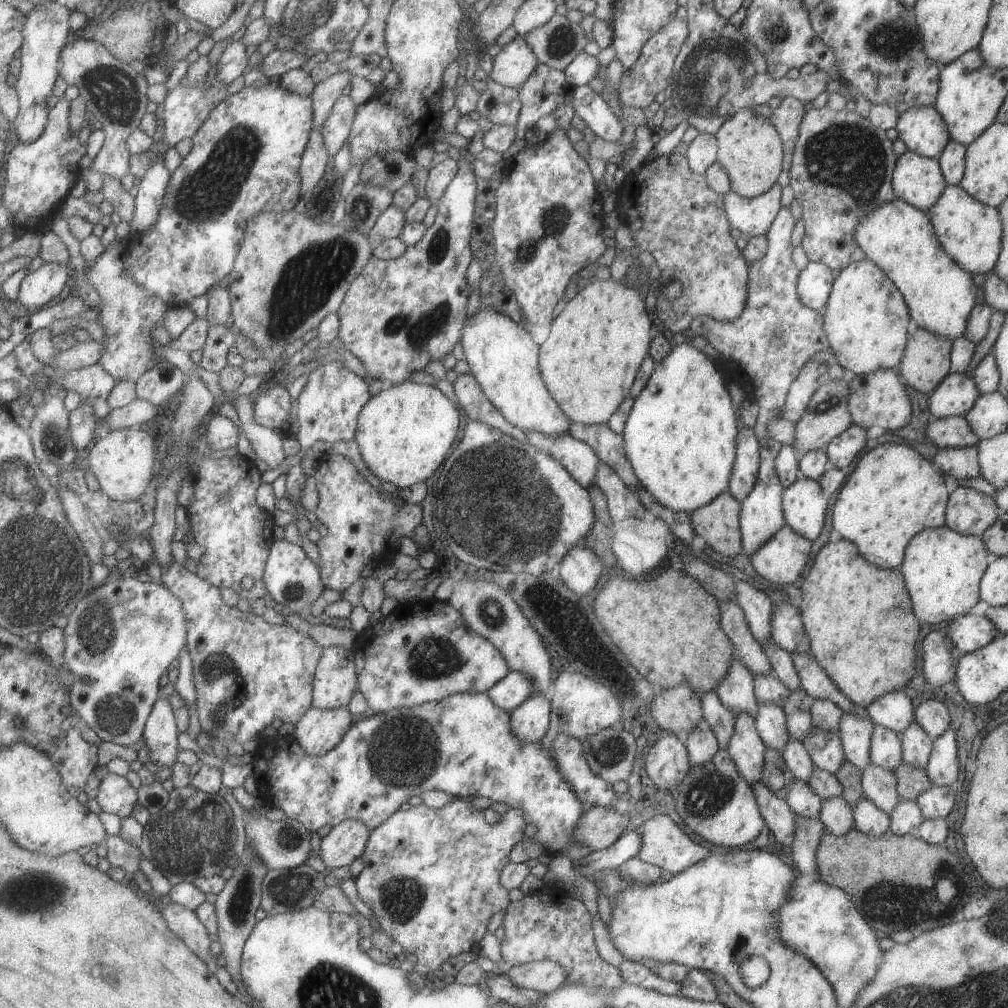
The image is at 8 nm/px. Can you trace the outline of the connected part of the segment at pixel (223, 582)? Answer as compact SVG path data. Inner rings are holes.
M195 448L188 458L190 466L199 468L194 477L195 496L187 506L187 518L191 525L191 532L197 539L204 554L201 561L196 563L195 575L219 588L232 588L240 599L255 600L268 594L262 581L262 574L269 557L271 546L271 532L273 530L273 516L269 516L265 509L255 506L255 488L261 484L261 474L255 468L256 464L238 452L222 454L221 458L213 460L208 454L202 454L200 448ZM250 576L254 584L250 590L243 588L243 578Z

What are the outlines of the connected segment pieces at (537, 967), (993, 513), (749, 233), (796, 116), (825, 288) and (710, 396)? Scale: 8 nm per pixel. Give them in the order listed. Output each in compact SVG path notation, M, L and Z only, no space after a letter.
M548 960L507 966L504 973L517 988L533 989L545 995L563 985L566 980L564 968Z
M956 487L949 495L944 524L964 535L980 535L998 517L995 501L973 487Z
M775 182L767 192L751 198L739 196L739 194L733 191L722 195L723 208L732 228L739 230L746 238L764 235L780 209L779 197L781 188L782 187Z
M781 97L780 104L774 108L768 118L782 140L782 170L789 170L794 144L798 135L798 126L804 114L805 110L801 101L791 97Z
M808 261L796 282L796 295L803 306L823 314L835 274L822 262Z
M691 339L678 345L673 345L671 352L654 365L653 372L647 379L645 386L641 389L641 392L633 399L632 407L624 422L622 437L624 440L624 451L627 460L629 461L632 471L635 473L637 480L640 482L640 486L643 487L655 500L665 508L672 511L686 512L690 514L696 508L709 504L714 498L717 498L719 494L727 491L728 480L731 474L732 464L736 455L735 439L738 433L740 421L737 415L735 406L731 404L729 394L727 393L727 387L723 384L723 380L719 375L719 372L715 370L708 357L699 351L699 345L693 343Z

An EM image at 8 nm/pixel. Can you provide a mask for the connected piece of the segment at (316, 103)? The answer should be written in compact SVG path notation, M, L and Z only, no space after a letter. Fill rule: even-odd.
M339 71L314 85L309 98L314 107L313 126L319 132L333 103L337 100L337 97L341 95L343 88L349 84L349 77L351 78L352 76L347 71Z

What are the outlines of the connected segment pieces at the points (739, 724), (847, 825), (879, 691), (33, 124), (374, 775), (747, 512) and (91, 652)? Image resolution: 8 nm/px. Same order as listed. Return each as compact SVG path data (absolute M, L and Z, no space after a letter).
M737 715L733 730L726 751L743 780L752 787L762 779L767 746L757 734L754 718L749 715Z
M842 797L823 800L818 820L825 825L827 832L836 837L846 835L854 828L852 808Z
M840 539L838 542L827 542L821 546L817 552L813 565L809 570L809 574L801 585L802 595L797 606L800 612L802 623L809 637L809 654L817 661L817 664L822 668L826 675L833 681L833 684L853 703L860 707L865 707L871 704L877 697L891 691L901 691L902 688L908 685L908 682L915 674L915 642L917 642L917 634L921 622L913 614L912 604L909 593L904 585L904 578L899 570L882 569L875 565L869 564L857 550L857 547L848 540Z
M47 1L38 3L27 15L26 30L24 31L24 43L22 51L22 71L18 77L15 88L18 90L20 98L20 111L17 118L13 122L13 134L16 134L20 140L20 144L31 144L41 138L48 125L51 109L47 104L47 98L53 94L55 82L60 76L60 60L62 50L69 44L69 34L71 34L71 26L69 26L69 14L71 11L65 6L64 1Z
M457 693L447 695L437 702L429 701L419 706L392 708L387 710L386 713L375 712L374 716L371 715L363 718L363 720L357 720L355 724L347 729L347 732L343 734L343 738L329 752L318 757L308 755L299 746L299 743L295 742L295 739L291 737L287 737L286 740L281 737L275 738L271 746L267 746L267 748L263 748L261 751L256 750L253 752L251 764L254 768L253 778L256 781L257 796L262 802L265 802L265 805L283 810L287 819L296 820L309 832L315 832L321 826L325 826L325 824L329 824L331 827L335 826L337 823L347 819L362 822L369 830L374 829L397 809L405 807L407 800L411 796L420 796L425 791L438 790L464 800L470 800L475 796L483 796L483 798L489 798L491 802L504 802L509 809L519 809L526 824L530 822L535 824L537 830L533 838L546 848L546 854L552 857L567 854L571 862L583 858L589 854L590 850L579 840L575 843L570 836L582 813L579 799L575 796L574 790L571 790L571 787L561 778L556 762L550 757L549 749L547 752L544 752L539 749L538 743L524 743L515 738L514 734L511 734L508 718L509 713L493 705L485 693Z
M761 446L756 481L752 491L740 502L739 530L742 553L748 558L763 546L783 525L786 524L782 511L782 490L775 467L774 455Z
M109 576L105 584L94 588L93 592L85 594L81 601L74 608L74 613L68 617L68 624L65 628L66 634L66 653L62 662L67 668L75 681L71 684L70 699L74 710L77 712L85 726L89 726L102 741L112 742L115 744L133 747L144 736L147 721L150 720L151 713L154 712L156 702L161 697L161 692L165 689L161 687L161 678L163 674L169 671L169 666L173 660L177 660L183 654L188 646L188 624L186 608L182 598L179 598L165 583L162 581L141 582L136 577L123 578L121 576Z

